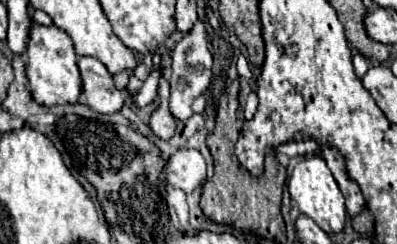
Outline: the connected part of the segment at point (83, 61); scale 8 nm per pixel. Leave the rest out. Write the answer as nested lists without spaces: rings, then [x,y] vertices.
[[[166,52],[162,56],[161,69],[150,72],[150,76],[144,80],[142,88],[138,92],[132,92],[128,88],[124,90],[118,90],[114,86],[114,80],[112,80],[112,74],[108,72],[108,68],[98,60],[98,58],[92,58],[92,56],[80,56],[78,58],[78,68],[80,68],[80,74],[82,74],[82,92],[84,92],[84,98],[86,98],[86,104],[94,110],[94,112],[100,112],[100,114],[114,114],[114,112],[120,112],[122,106],[126,104],[136,104],[138,108],[144,108],[148,104],[152,104],[156,100],[156,88],[158,88],[158,80],[160,76],[167,72],[171,68],[172,57],[170,52]]]

